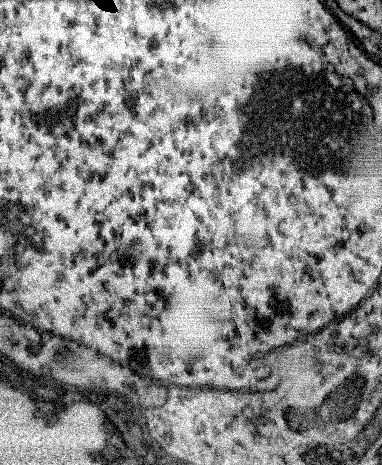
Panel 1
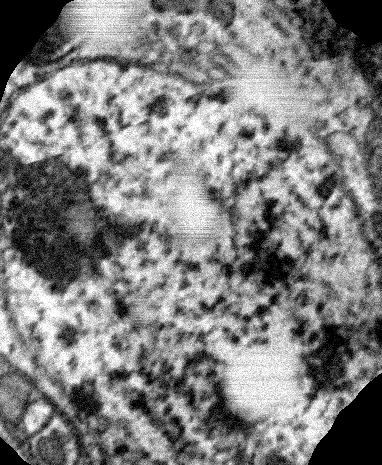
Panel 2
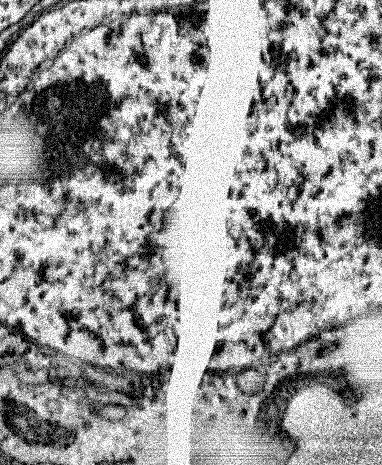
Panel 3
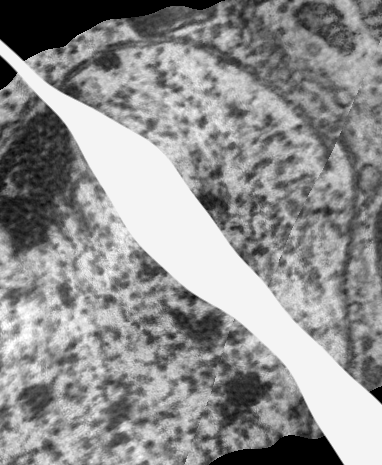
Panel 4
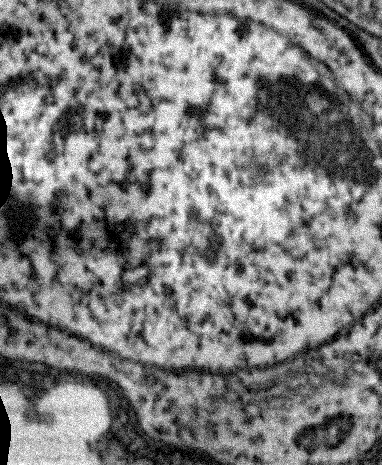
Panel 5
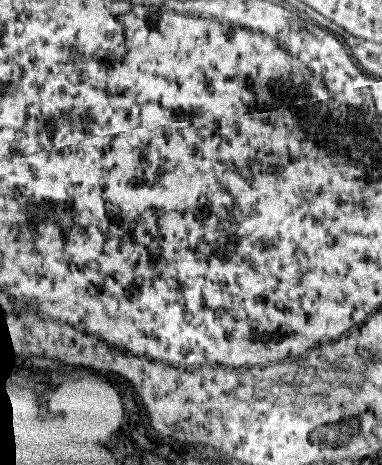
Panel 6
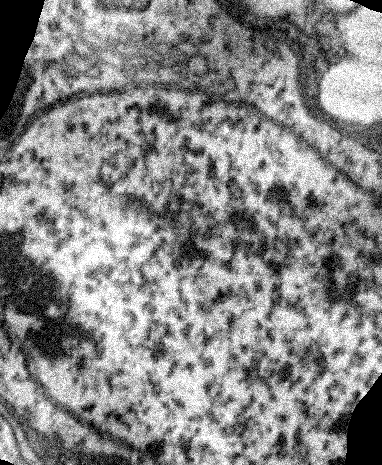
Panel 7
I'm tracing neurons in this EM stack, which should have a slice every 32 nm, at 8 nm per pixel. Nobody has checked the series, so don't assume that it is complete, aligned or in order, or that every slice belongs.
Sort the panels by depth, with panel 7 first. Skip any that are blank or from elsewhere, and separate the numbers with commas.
7, 6, 5, 4, 3, 2, 1

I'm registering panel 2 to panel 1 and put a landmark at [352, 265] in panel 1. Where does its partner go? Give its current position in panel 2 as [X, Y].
[79, 92]

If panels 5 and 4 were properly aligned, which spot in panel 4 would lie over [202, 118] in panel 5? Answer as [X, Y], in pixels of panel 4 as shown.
[70, 289]

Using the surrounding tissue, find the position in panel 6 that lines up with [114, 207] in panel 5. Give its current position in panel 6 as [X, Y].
[127, 204]

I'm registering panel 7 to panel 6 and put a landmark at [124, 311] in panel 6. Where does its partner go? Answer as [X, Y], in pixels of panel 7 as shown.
[290, 176]

